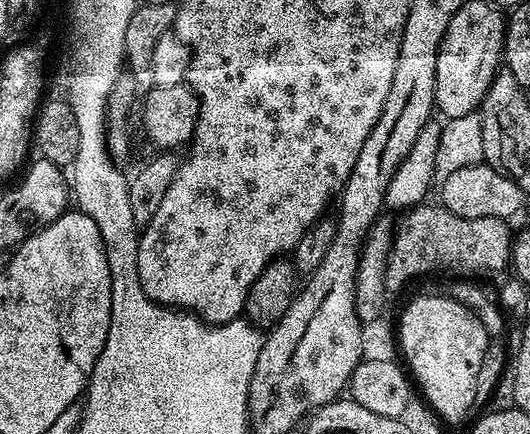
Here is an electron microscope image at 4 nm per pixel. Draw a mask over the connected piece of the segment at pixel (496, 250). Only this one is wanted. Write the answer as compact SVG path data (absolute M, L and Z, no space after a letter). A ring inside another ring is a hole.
M443 204L413 206L403 215L395 227L390 248L390 260L386 264L386 288L389 295L403 288L407 282L420 278L423 274L444 274L440 276L480 276L476 274L500 274L509 269L512 260L512 240L514 230L502 218L463 218L450 212Z

